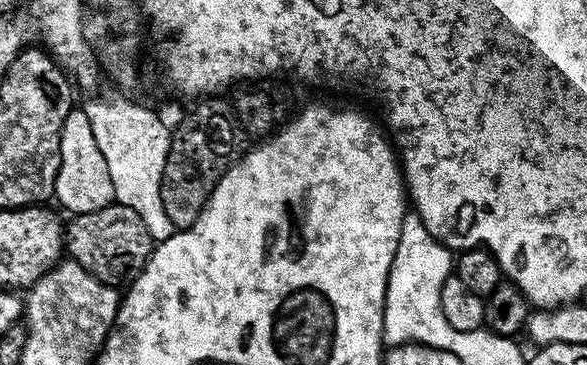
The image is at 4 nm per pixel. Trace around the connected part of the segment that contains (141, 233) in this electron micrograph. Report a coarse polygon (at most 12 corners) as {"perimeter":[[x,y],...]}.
{"perimeter":[[119,202],[74,214],[64,248],[116,287],[138,277],[155,242]]}

